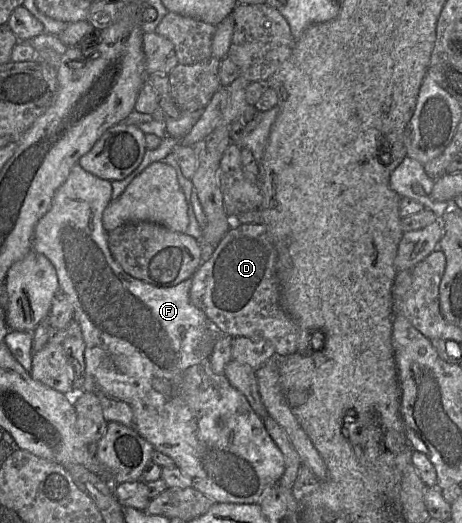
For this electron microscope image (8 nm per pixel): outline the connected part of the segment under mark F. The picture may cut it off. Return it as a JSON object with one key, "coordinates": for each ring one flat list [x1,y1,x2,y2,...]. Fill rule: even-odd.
{"coordinates":[[79,164,71,169,66,181,56,191,51,208,37,222,33,239,33,250,47,257,56,269,60,290,63,291,74,309,74,320,78,322,85,342,85,375,83,391,97,396,102,407,106,422,118,422,139,434,154,450,170,457,175,466,187,475,192,482,191,487,197,489,216,503,257,504,264,490,274,483,278,483,285,471,285,460,282,452,268,434,263,420,251,408,246,397,233,387,224,374,216,374,211,368,209,358,200,357,200,340,205,332,213,327,206,315,194,306,189,297,192,278,186,279,171,287,158,287,136,279,126,273,113,257,109,244,108,232,104,229,102,216,104,210,112,201,112,182,101,179,87,171]]}

